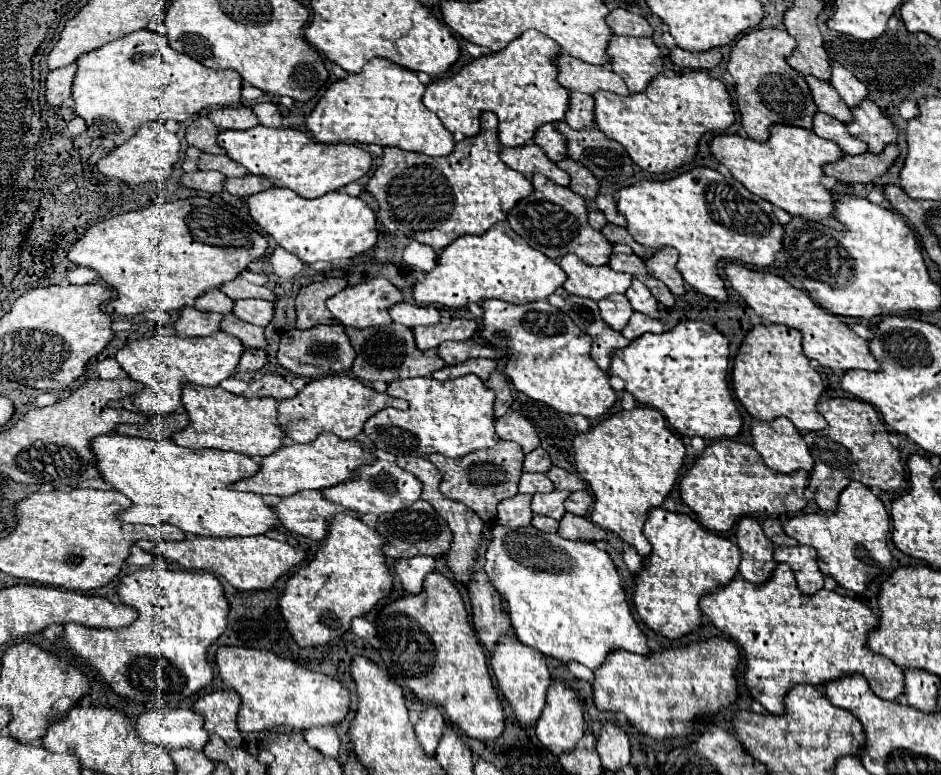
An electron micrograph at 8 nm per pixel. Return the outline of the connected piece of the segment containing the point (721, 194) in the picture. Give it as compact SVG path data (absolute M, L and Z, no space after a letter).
M694 166L692 170L680 172L670 180L640 180L632 186L624 186L616 192L616 208L628 220L628 234L650 248L672 246L678 250L676 268L694 290L712 296L716 300L726 300L724 280L718 274L718 260L742 262L752 266L770 266L774 262L774 252L782 248L782 226L772 212L772 204L748 192L734 178L726 178L718 170L706 166Z

